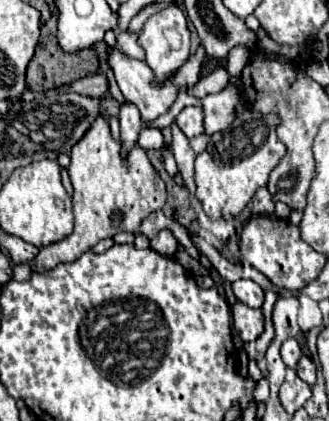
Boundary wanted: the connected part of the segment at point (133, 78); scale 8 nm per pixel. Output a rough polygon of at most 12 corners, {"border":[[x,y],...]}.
{"border":[[110,49],[108,65],[122,95],[142,121],[160,117],[176,101],[172,83],[152,85],[144,61]]}

